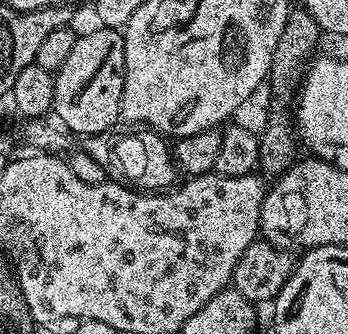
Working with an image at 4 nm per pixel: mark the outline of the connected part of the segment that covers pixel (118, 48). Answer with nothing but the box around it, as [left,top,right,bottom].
[52,27,125,135]

